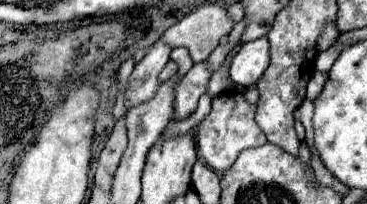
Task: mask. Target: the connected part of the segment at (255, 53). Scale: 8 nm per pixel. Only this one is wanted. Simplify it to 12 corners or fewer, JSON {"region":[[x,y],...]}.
{"region":[[268,38],[242,44],[230,78],[254,86],[270,62]]}

